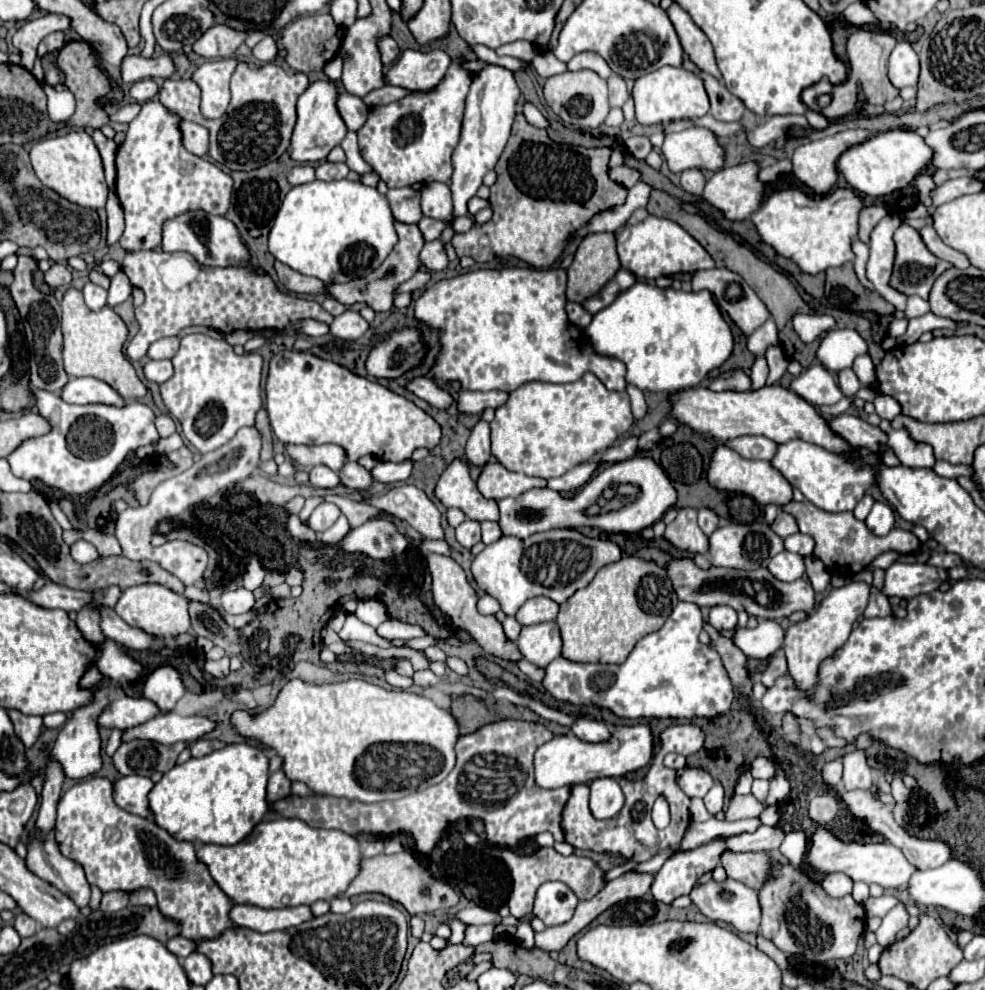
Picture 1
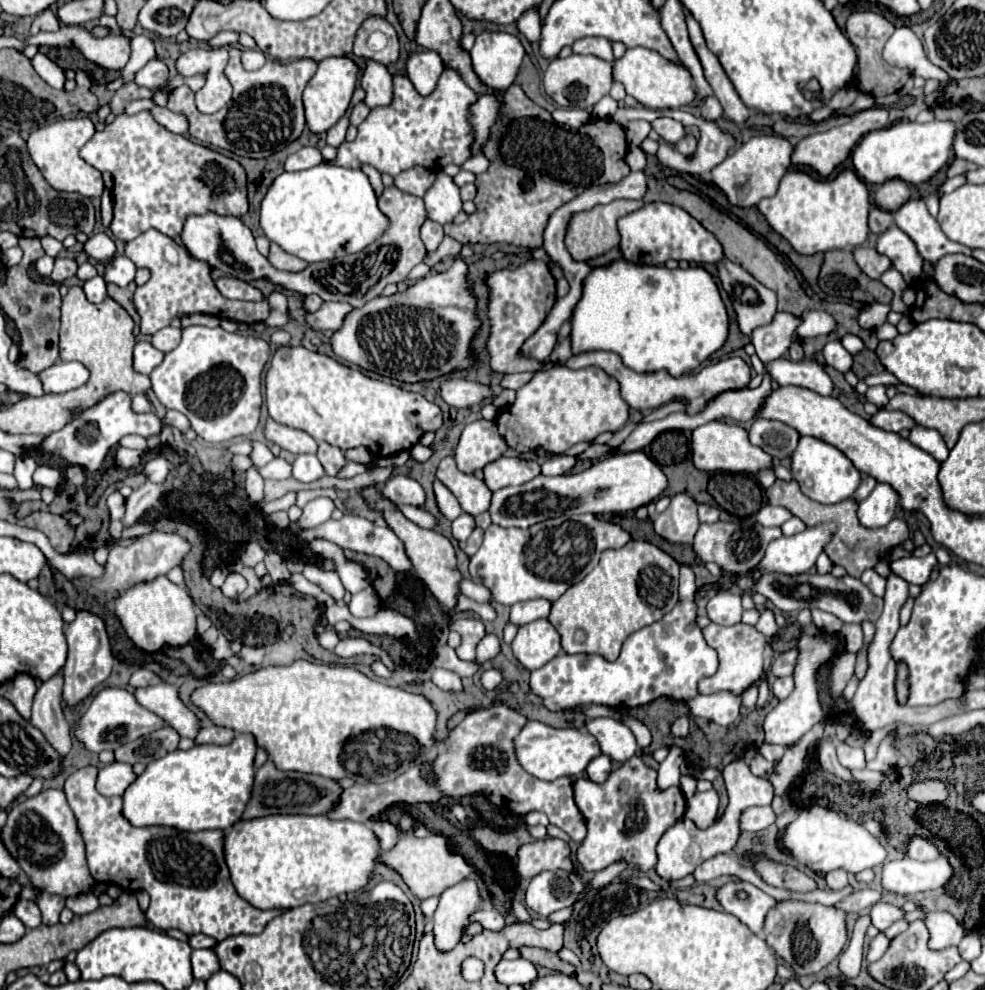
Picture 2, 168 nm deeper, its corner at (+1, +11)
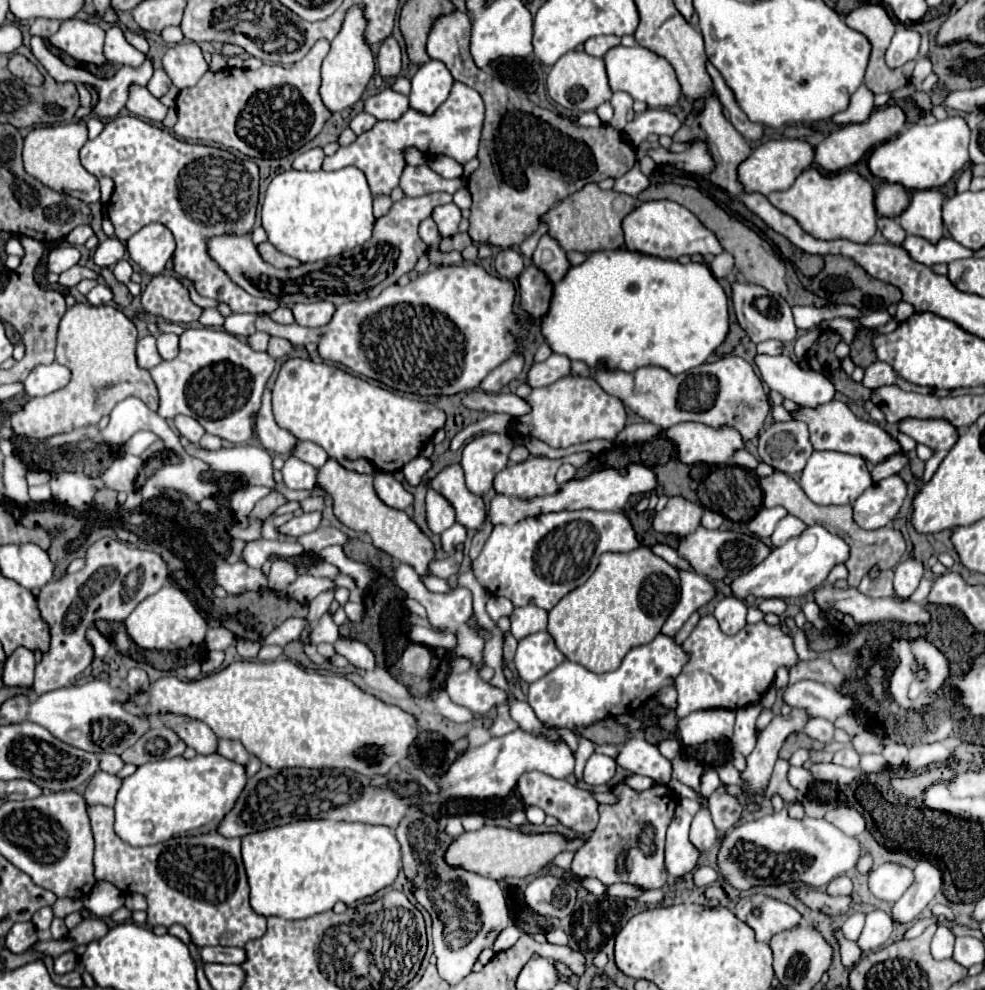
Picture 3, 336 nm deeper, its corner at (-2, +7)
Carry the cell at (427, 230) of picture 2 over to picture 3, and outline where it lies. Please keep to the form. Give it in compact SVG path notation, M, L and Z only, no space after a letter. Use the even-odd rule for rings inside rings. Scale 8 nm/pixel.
M425 218L419 224L419 236L429 248L437 248L441 242L441 236L439 236L439 230L437 230L437 224L433 222L433 218Z

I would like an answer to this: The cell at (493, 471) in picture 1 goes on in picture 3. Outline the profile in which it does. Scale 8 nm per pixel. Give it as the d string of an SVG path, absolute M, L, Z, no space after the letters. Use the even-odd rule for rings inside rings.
M537 456L525 462L507 466L495 476L495 492L515 496L521 500L531 500L535 496L555 494L559 490L555 482L555 460Z

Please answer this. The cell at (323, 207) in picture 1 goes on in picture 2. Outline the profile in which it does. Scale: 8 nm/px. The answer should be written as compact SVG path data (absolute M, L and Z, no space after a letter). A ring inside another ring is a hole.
M322 162L304 172L284 172L274 180L262 200L260 226L288 254L324 262L362 252L388 230L390 220L378 208L378 196L362 170Z

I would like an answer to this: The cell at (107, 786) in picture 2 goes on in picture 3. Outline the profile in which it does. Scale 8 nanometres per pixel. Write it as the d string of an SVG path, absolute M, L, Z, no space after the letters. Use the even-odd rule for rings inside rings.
M97 772L89 780L89 784L83 792L87 806L97 806L97 804L113 806L115 804L115 792L119 790L119 784L121 784L121 780L117 776L111 776L107 772Z

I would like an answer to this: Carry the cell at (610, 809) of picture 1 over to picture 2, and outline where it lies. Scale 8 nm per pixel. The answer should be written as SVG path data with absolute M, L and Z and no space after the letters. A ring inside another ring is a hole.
M604 754L598 756L596 760L592 760L592 764L588 764L586 774L588 774L588 778L590 778L592 782L596 782L596 784L604 784L604 782L610 778L610 774L612 774L610 758L604 756Z

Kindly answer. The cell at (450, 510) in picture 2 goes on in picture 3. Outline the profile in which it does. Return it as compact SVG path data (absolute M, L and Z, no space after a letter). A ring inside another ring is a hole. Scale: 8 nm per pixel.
M431 488L427 490L427 526L433 534L445 532L449 526L455 524L455 510L443 496L435 496Z

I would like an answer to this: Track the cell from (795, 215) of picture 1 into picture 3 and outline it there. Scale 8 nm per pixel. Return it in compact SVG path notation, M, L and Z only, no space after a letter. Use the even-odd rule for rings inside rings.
M809 168L803 172L789 190L771 192L769 202L777 206L781 212L787 212L803 224L805 232L821 240L835 240L845 238L851 242L865 244L873 238L877 226L877 212L875 212L875 194L871 184L853 170L839 172L833 176L823 176L817 168Z

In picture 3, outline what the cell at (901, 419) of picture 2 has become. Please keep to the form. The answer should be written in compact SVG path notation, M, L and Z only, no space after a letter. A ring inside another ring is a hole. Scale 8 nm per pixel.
M907 418L899 424L899 430L907 436L911 436L915 442L925 444L933 450L931 460L925 466L925 476L923 482L931 480L935 468L941 464L943 456L953 448L953 444L959 438L959 428L955 428L947 420L915 420Z

